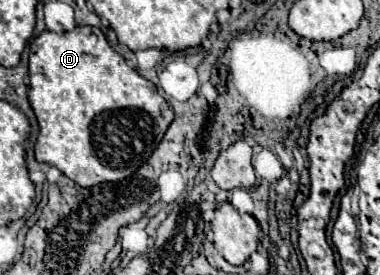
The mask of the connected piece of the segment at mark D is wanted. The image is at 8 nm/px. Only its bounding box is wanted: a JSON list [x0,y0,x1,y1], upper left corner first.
[28,26,174,188]

